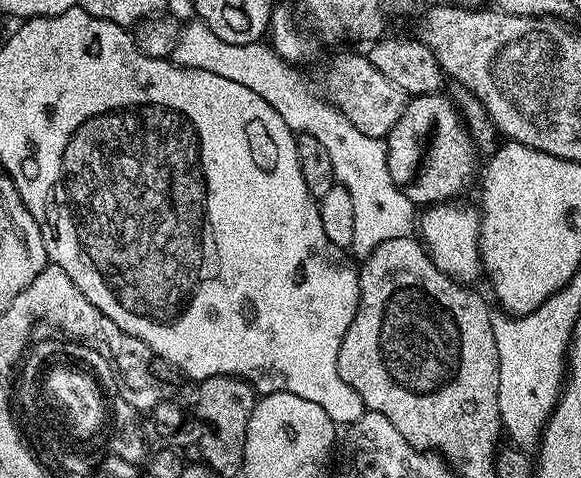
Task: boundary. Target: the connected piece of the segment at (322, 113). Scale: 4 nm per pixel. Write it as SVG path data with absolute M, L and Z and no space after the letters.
M196 17L193 18L193 23L185 22L181 26L170 59L179 67L206 69L206 73L218 73L218 77L227 77L229 81L235 81L237 85L246 85L246 89L254 89L254 93L258 93L258 97L262 97L262 101L266 101L266 105L274 108L278 117L282 117L282 121L286 121L286 125L292 132L318 137L318 142L325 147L326 153L330 155L330 165L335 182L344 187L346 193L350 193L350 201L354 201L354 241L350 251L351 254L357 255L357 260L367 259L370 253L374 253L374 249L378 249L378 245L382 245L386 241L407 239L413 234L418 223L418 211L413 203L401 193L399 187L394 185L394 181L390 177L388 149L385 140L366 137L366 133L354 129L354 125L350 125L348 118L333 103L328 102L323 94L315 95L296 72L293 64L284 62L271 46L265 45L263 42L230 45L226 41L222 41L222 37L215 35L199 17Z

